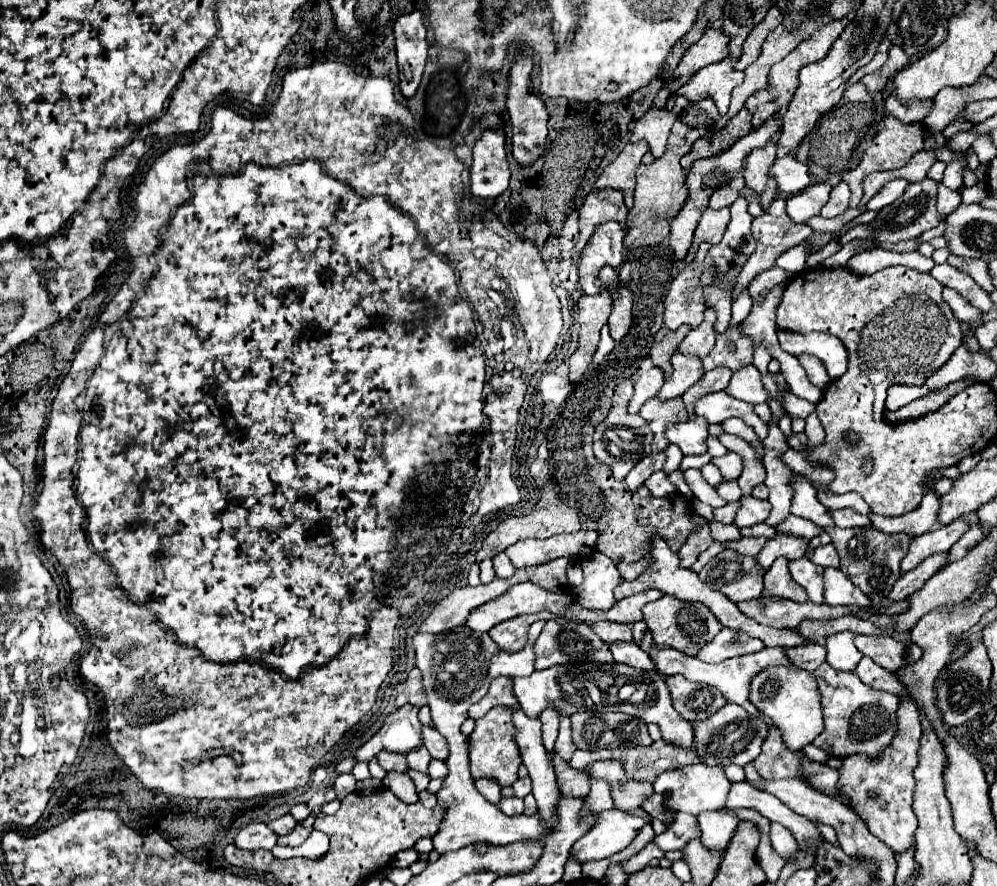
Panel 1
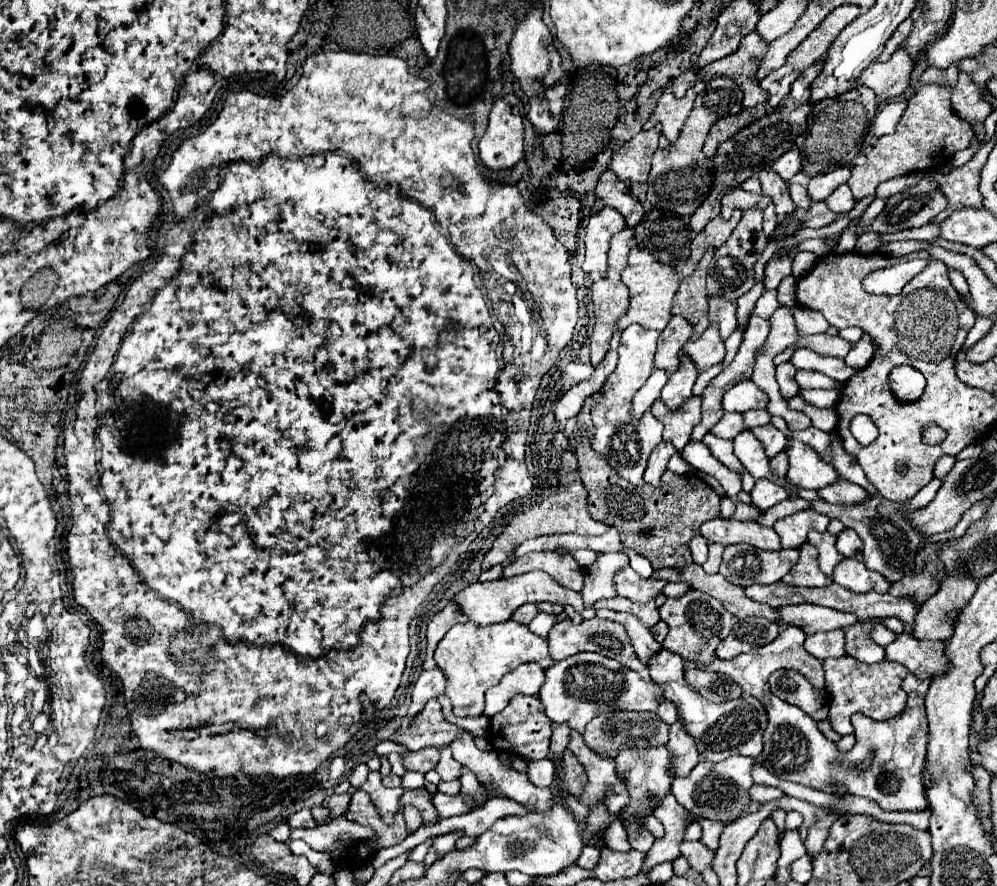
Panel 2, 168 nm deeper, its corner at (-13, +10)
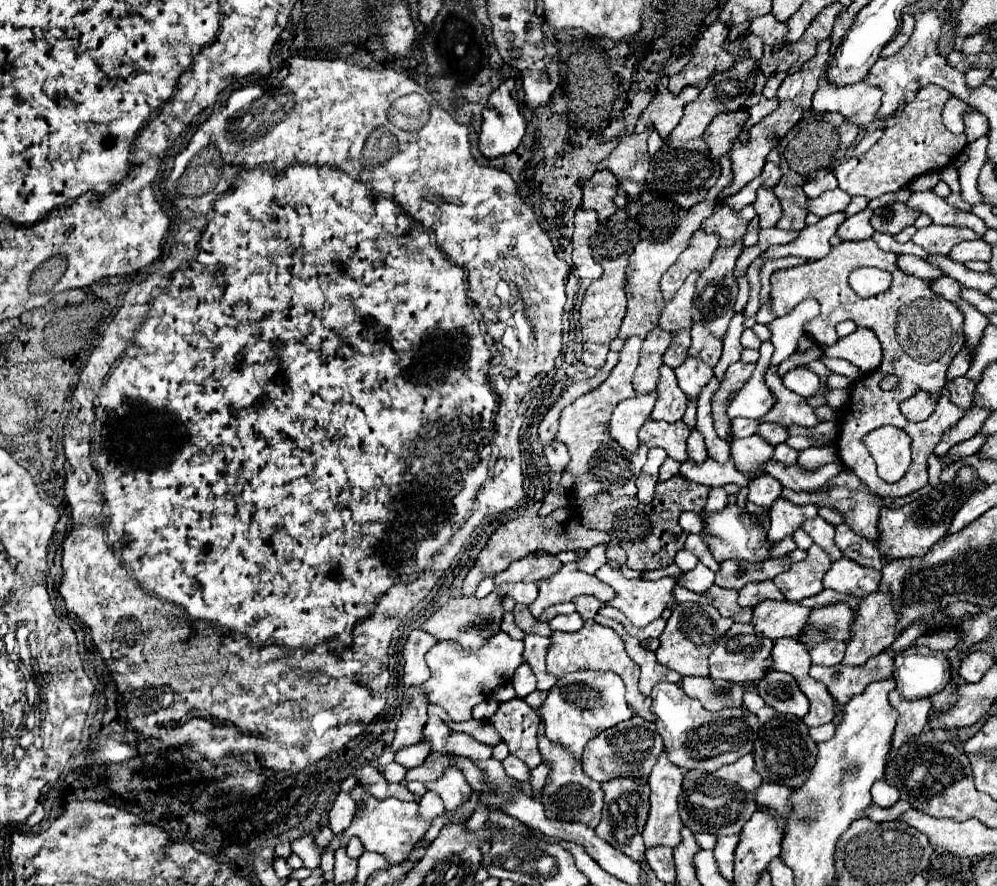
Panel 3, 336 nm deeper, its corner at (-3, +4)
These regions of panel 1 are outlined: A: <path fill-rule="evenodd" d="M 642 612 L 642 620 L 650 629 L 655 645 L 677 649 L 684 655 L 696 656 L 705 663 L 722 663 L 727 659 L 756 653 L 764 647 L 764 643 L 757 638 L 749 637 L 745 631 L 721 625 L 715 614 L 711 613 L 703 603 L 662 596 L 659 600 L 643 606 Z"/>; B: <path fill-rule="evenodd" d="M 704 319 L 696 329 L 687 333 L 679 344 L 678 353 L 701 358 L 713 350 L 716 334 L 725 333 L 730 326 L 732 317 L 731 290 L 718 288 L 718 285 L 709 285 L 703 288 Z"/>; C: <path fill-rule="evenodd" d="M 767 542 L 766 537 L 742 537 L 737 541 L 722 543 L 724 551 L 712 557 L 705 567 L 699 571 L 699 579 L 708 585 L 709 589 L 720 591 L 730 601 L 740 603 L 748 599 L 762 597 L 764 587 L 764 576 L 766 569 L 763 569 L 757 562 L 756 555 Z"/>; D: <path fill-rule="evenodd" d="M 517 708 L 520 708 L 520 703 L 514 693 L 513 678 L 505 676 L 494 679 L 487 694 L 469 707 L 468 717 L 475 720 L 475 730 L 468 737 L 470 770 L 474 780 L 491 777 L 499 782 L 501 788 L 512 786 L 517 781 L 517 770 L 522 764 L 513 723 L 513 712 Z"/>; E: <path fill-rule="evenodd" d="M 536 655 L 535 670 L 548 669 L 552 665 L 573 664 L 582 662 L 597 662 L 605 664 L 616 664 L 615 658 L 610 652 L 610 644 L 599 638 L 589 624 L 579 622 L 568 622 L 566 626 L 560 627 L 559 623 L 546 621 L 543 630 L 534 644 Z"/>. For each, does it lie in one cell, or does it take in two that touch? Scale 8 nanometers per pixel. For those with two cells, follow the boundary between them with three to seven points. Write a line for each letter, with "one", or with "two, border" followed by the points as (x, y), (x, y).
A: two, border (723, 626), (709, 642), (696, 656)
B: two, border (706, 308), (710, 307), (715, 314), (713, 330), (716, 333)
C: two, border (724, 548), (732, 548), (738, 553), (755, 557)
D: two, border (514, 709), (510, 706), (495, 705), (483, 716), (475, 720)
E: one

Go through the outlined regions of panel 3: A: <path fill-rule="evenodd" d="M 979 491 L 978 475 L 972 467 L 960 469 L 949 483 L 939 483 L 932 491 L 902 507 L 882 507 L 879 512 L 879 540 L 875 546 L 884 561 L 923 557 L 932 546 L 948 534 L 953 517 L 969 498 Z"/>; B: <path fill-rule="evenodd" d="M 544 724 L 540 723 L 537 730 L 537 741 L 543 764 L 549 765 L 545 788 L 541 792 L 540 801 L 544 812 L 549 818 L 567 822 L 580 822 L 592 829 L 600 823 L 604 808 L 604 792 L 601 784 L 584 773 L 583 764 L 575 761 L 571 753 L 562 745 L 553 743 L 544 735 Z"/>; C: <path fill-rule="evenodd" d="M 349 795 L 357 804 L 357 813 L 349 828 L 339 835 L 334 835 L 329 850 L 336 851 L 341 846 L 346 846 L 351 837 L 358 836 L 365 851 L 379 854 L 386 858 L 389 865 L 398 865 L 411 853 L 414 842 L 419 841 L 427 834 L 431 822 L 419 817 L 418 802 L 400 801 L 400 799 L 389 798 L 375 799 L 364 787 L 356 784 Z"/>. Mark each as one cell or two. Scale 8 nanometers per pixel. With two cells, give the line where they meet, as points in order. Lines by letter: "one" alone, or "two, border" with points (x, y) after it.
A: one
B: one
C: one

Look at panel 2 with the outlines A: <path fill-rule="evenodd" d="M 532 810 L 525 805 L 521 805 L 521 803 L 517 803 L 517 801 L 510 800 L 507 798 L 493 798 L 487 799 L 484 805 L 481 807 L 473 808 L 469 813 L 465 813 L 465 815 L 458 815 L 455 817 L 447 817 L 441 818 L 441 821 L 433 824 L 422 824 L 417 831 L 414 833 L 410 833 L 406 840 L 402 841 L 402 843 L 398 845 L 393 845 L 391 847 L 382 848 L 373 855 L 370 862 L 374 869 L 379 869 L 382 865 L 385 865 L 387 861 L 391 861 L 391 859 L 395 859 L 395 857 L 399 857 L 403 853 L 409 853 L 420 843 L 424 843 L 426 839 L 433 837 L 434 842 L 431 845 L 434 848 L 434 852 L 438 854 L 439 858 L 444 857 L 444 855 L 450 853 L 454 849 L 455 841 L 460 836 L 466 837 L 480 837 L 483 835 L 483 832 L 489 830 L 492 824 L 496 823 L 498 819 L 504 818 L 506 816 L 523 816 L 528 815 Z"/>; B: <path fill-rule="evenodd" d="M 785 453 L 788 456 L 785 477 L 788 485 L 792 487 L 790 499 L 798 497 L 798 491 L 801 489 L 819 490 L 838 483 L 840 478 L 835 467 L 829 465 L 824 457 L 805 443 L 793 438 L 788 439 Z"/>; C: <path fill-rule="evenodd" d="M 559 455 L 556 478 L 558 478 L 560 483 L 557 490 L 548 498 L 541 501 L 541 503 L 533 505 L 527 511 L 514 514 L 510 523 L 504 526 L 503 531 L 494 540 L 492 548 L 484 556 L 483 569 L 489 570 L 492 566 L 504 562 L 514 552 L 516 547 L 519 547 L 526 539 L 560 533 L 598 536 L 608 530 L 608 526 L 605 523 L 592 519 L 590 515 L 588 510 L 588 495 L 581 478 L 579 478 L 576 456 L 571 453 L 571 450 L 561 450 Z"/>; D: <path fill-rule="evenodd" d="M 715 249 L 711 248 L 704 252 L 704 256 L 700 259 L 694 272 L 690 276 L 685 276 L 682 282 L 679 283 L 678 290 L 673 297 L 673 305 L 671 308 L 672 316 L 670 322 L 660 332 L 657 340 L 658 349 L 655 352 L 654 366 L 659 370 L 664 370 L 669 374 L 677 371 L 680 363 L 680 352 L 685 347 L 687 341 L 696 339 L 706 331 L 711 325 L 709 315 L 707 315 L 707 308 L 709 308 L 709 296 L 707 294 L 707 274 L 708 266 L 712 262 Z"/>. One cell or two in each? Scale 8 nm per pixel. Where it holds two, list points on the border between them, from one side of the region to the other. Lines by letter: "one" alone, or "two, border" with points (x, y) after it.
A: two, border (461, 835), (458, 831), (447, 832), (434, 837)
B: one
C: one
D: two, border (673, 315), (679, 314), (693, 324), (692, 338)

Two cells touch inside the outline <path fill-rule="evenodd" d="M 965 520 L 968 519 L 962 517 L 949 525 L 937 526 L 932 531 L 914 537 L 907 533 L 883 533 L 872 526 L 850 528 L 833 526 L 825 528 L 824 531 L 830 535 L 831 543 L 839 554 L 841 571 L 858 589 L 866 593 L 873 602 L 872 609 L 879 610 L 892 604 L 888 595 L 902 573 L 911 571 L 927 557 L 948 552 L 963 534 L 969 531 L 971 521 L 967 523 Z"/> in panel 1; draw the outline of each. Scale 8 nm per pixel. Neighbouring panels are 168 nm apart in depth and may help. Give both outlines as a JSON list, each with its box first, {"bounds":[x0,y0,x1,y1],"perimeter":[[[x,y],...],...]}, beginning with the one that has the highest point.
[{"bounds":[900,517,971,573],"perimeter":[[[965,517],[956,519],[953,523],[945,526],[937,526],[932,531],[914,536],[909,544],[909,550],[900,563],[902,573],[911,571],[921,561],[936,555],[948,552],[971,526],[971,521]]]},{"bounds":[824,527,912,610],"perimeter":[[[827,527],[824,531],[830,535],[831,543],[839,554],[840,569],[858,589],[866,593],[873,602],[872,609],[879,610],[892,604],[888,595],[893,584],[901,577],[900,563],[909,550],[912,536],[907,533],[887,534],[875,527]]]}]

